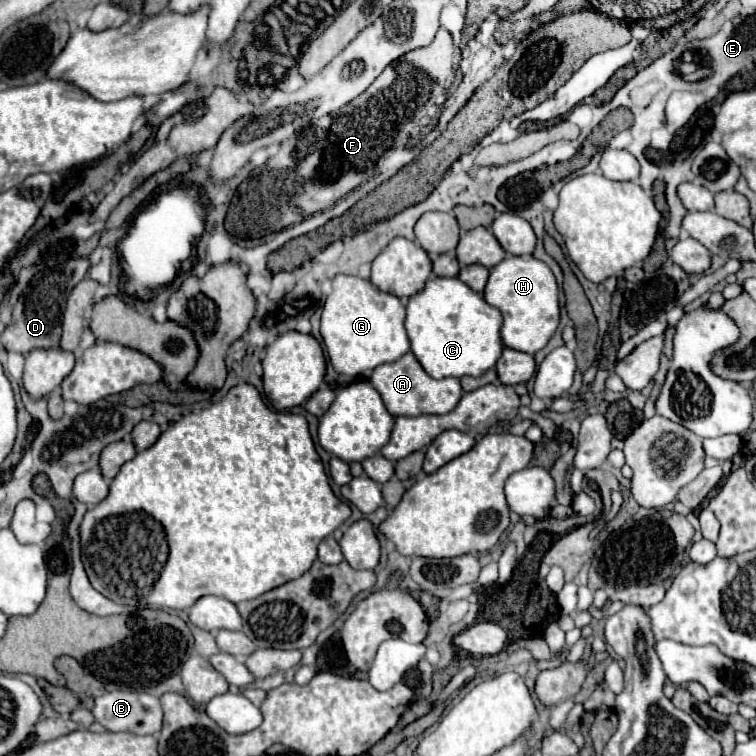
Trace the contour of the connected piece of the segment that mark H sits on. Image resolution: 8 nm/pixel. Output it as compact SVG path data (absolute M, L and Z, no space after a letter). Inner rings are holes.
M507 256L503 262L499 262L497 266L489 270L489 280L483 290L485 302L499 308L503 316L503 326L501 326L503 344L507 348L527 352L527 354L535 354L537 350L541 350L549 342L549 338L555 334L559 326L559 298L557 296L559 296L559 288L557 288L553 272L549 270L545 262L533 256Z

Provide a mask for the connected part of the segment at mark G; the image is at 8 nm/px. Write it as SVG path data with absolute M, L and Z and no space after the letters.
M337 274L333 278L333 292L327 296L321 314L321 336L333 370L353 378L369 376L379 364L395 362L409 352L405 306L397 296L381 292L359 276Z

